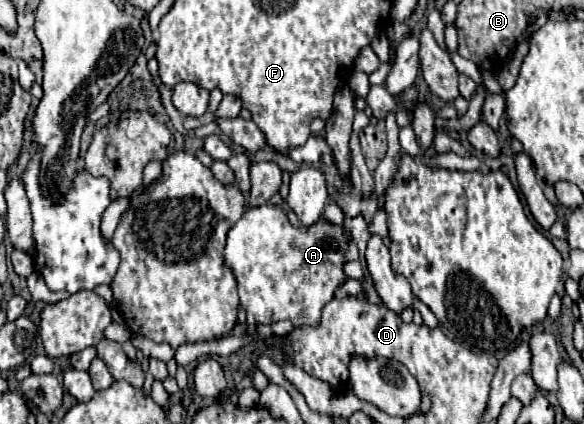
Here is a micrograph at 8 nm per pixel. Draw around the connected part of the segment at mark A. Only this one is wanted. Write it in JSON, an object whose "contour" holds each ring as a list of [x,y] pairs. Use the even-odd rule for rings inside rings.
{"contour":[[[263,204],[249,208],[241,220],[227,232],[225,244],[225,264],[233,270],[237,278],[239,304],[247,312],[249,324],[275,324],[279,320],[291,320],[295,326],[317,326],[321,322],[323,306],[333,298],[335,288],[345,280],[343,262],[349,234],[341,228],[325,222],[323,218],[309,228],[295,228],[289,224],[281,206]]]}

